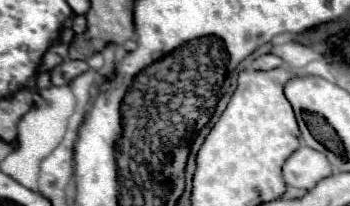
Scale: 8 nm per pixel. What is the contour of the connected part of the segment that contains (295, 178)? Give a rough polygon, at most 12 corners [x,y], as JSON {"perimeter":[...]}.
{"perimeter":[[300,147],[284,163],[284,181],[312,189],[330,175],[328,159]]}

